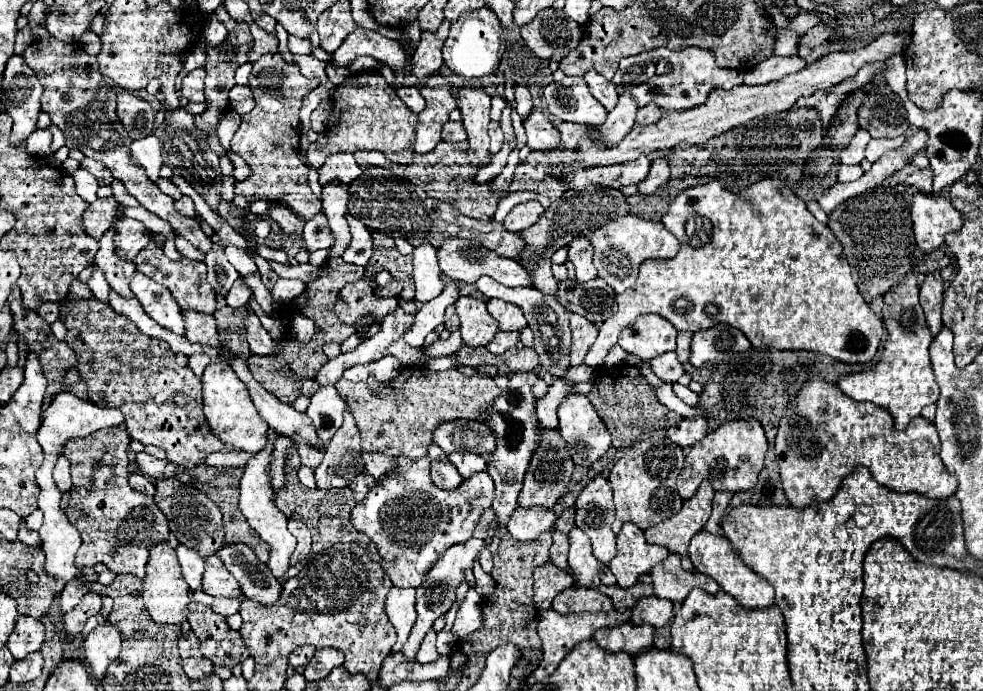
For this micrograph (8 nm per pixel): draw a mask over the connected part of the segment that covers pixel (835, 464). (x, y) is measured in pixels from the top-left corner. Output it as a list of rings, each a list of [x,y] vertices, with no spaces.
[[[813,378],[789,402],[775,440],[783,490],[795,508],[829,500],[839,490],[841,480],[859,464],[867,466],[873,478],[889,490],[949,498],[957,490],[957,480],[947,472],[939,450],[941,442],[933,422],[917,416],[905,430],[895,430],[893,418],[885,408],[873,402],[855,402],[837,384],[821,378]]]

